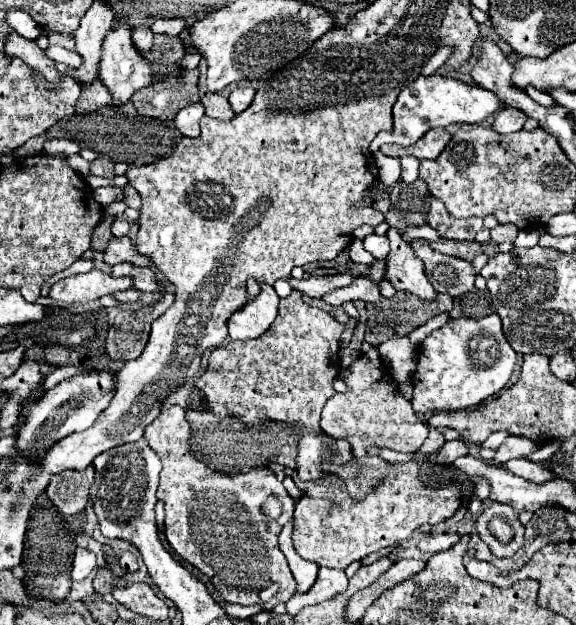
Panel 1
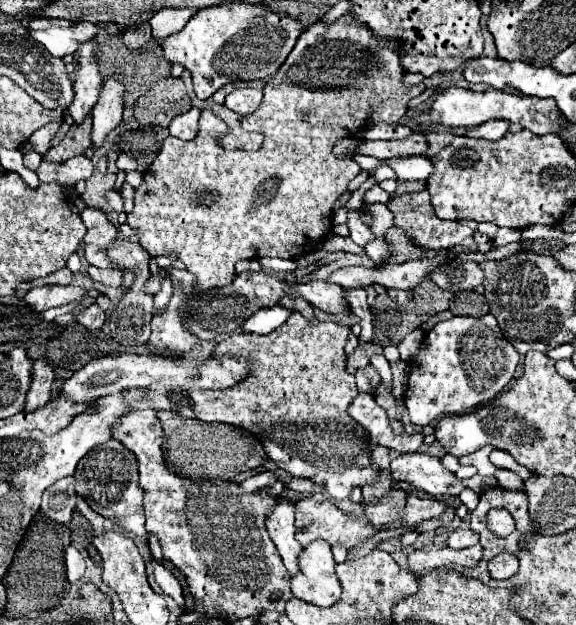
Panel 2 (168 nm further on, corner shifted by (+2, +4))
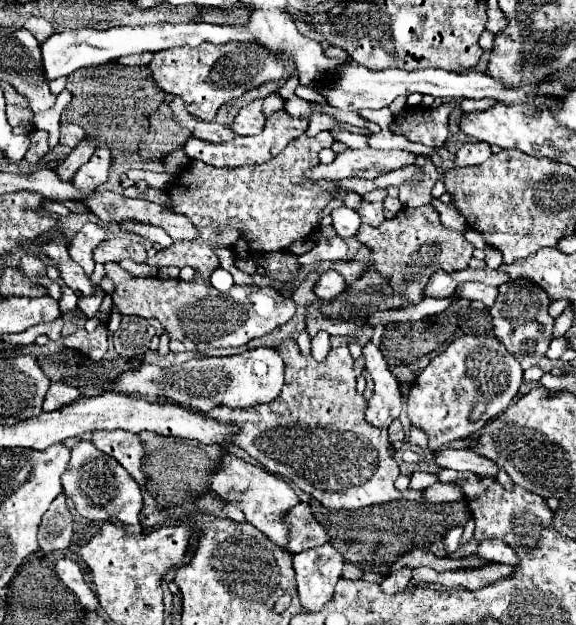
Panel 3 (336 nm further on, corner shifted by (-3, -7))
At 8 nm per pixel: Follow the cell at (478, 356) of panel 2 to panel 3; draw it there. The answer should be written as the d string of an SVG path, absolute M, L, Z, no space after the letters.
M461 335L417 375L407 397L407 415L413 427L425 431L429 451L439 451L447 443L467 439L483 429L487 421L503 413L519 393L521 383L521 365L497 337Z

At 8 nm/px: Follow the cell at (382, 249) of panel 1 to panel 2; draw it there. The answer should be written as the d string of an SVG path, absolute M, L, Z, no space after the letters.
M350 214L348 218L346 218L346 224L348 224L348 228L350 228L350 238L358 244L358 246L366 246L374 236L372 236L372 232L368 232L368 226L356 216L356 214Z

